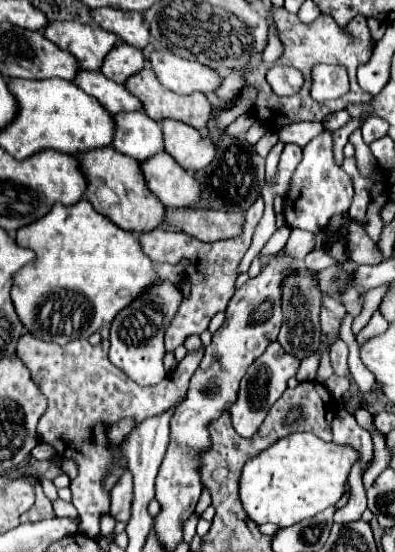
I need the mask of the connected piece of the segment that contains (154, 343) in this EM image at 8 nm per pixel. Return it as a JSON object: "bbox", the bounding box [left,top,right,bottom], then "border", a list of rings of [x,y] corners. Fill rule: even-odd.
{"bbox":[109,283,183,387],"border":[[[173,283],[151,287],[147,293],[143,293],[143,297],[137,297],[127,309],[123,309],[123,313],[119,313],[119,317],[115,317],[115,321],[111,323],[109,361],[125,371],[125,375],[137,385],[149,387],[159,383],[167,375],[163,369],[163,335],[181,299],[183,297]]]}

